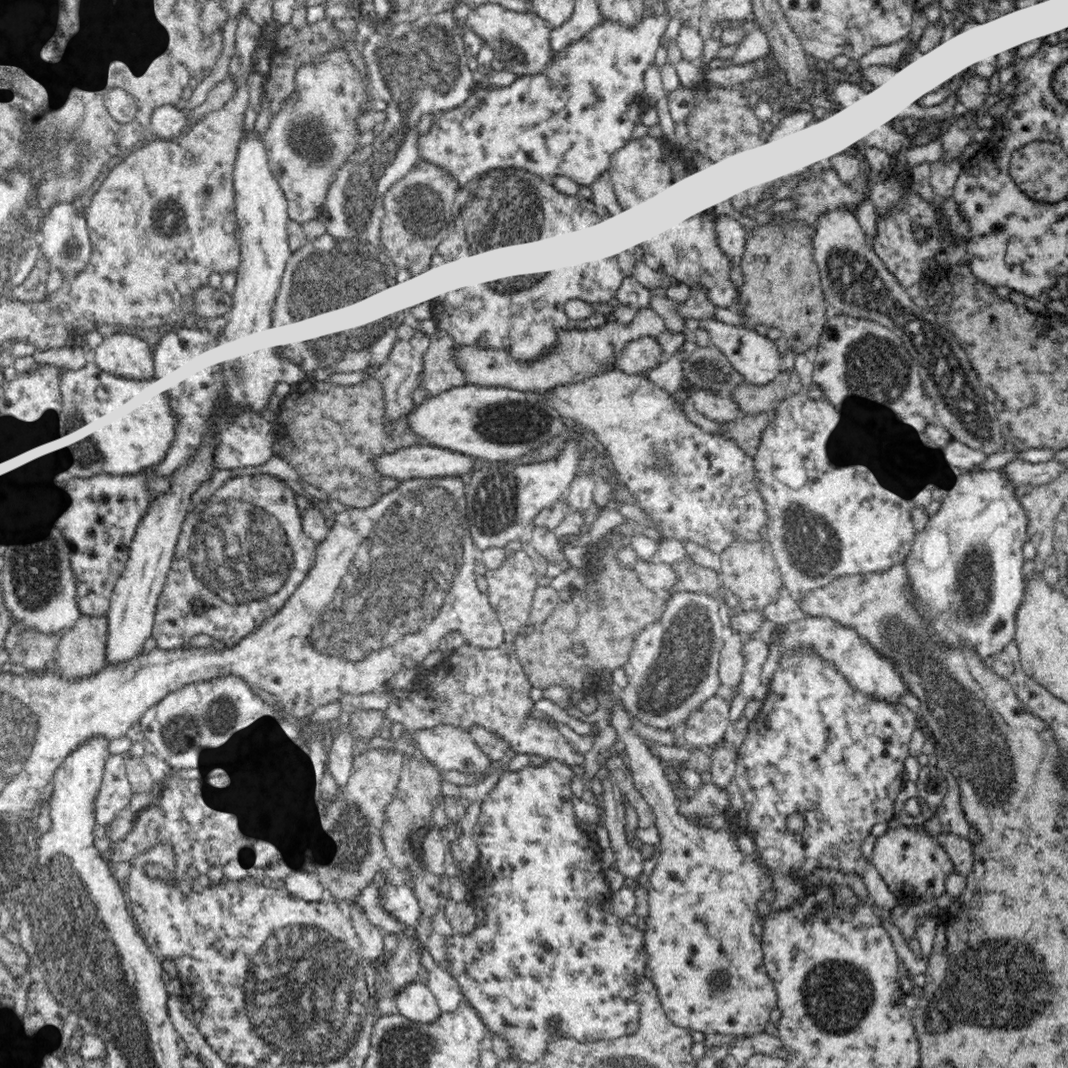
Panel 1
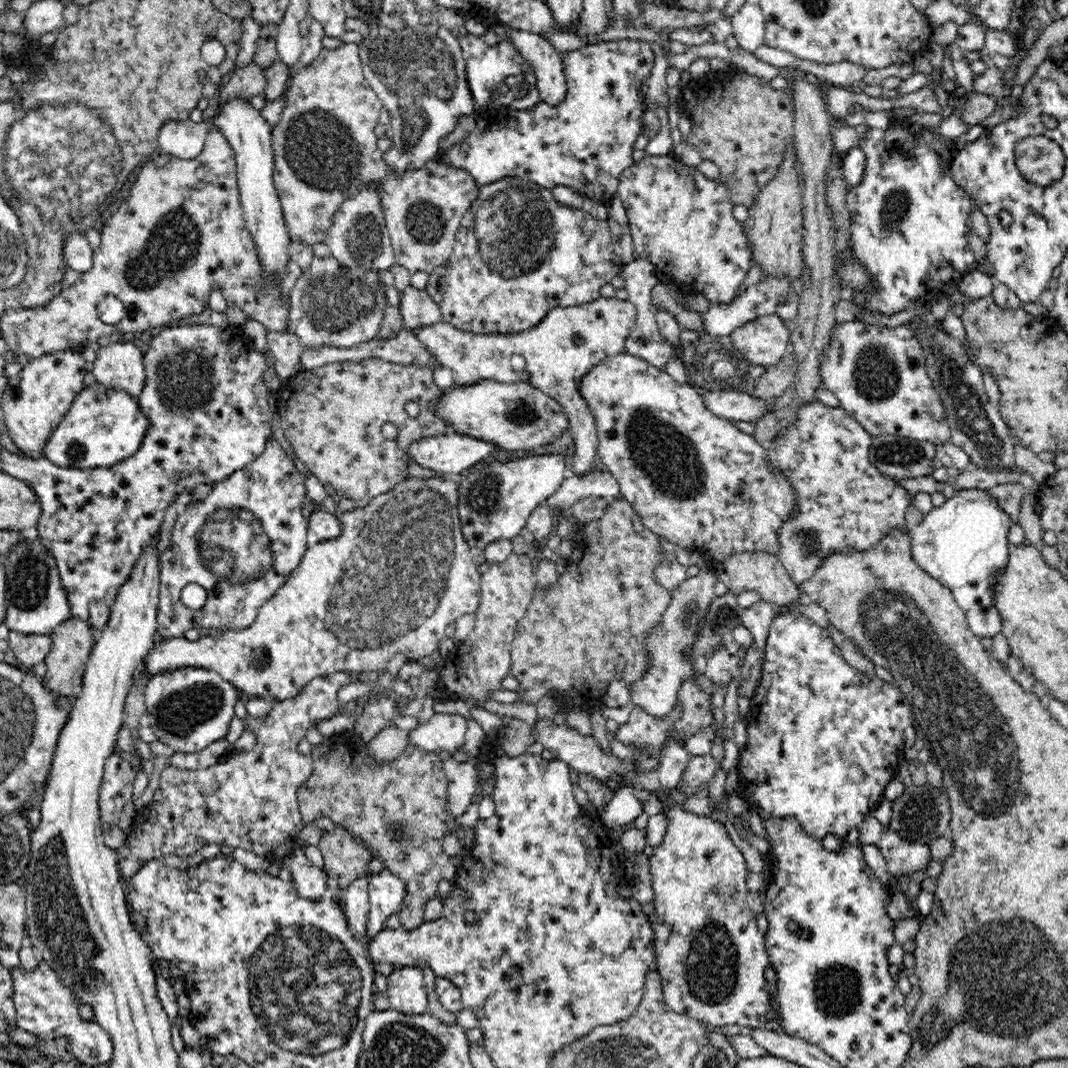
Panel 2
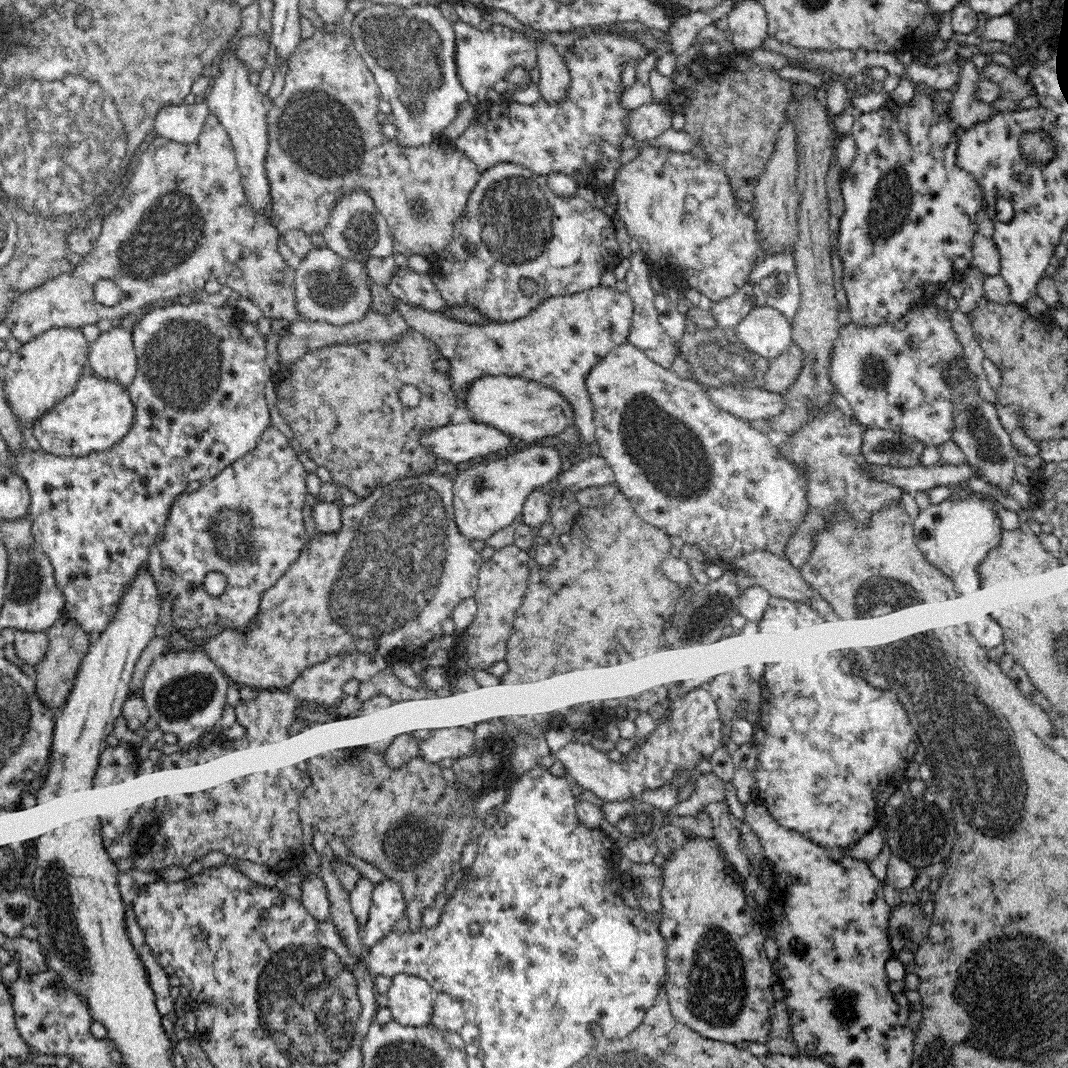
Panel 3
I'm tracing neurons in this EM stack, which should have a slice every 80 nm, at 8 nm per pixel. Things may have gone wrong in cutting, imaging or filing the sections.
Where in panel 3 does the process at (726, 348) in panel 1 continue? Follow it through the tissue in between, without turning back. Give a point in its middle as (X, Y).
(766, 331)

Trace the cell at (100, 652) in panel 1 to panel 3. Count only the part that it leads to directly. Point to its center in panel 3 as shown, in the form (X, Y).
(68, 643)

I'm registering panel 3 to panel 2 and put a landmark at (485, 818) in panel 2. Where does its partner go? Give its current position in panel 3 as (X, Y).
(488, 831)

